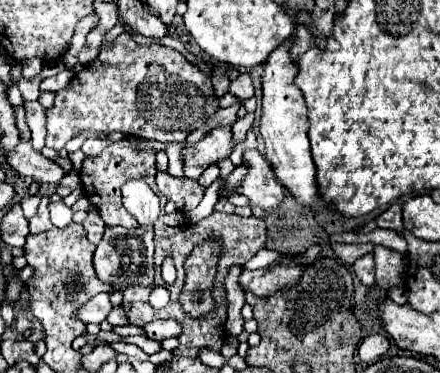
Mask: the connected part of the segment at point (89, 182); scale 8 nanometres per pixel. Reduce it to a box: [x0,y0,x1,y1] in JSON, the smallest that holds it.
[81,138,157,228]

